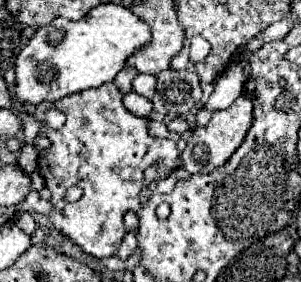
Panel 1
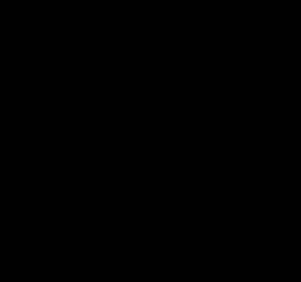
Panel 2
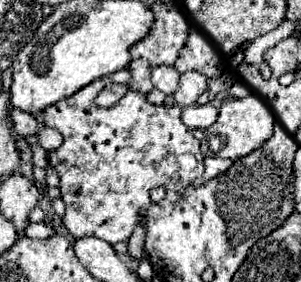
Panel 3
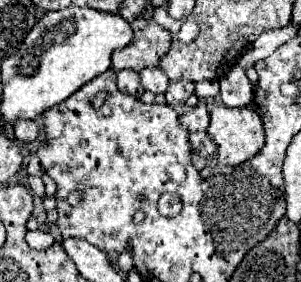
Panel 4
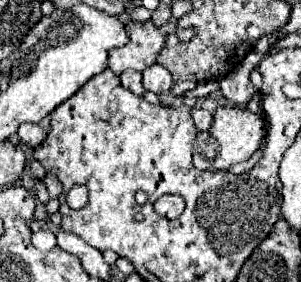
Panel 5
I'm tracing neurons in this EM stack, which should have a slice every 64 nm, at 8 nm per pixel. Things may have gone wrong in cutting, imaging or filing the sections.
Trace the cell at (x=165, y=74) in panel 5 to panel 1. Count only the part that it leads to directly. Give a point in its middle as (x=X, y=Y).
(x=145, y=85)

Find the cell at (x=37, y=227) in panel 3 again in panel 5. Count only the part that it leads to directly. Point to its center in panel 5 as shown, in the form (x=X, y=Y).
(x=45, y=239)

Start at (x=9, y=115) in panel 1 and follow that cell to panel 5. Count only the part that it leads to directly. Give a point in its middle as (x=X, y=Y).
(x=35, y=136)

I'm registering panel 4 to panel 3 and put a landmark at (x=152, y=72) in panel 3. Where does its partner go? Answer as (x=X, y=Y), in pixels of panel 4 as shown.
(x=138, y=77)

